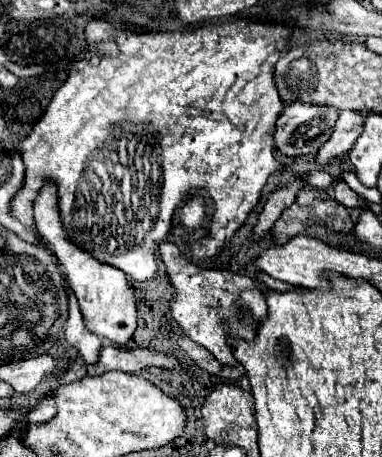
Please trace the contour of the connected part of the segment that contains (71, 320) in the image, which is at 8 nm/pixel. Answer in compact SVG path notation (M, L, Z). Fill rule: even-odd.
M65 284L67 290L67 300L69 300L69 316L67 316L67 324L65 324L65 338L71 346L75 346L79 350L79 354L85 358L85 362L97 362L99 360L99 350L103 346L101 338L97 334L91 334L85 328L83 316L79 312L79 304L77 298L73 294L73 290Z

